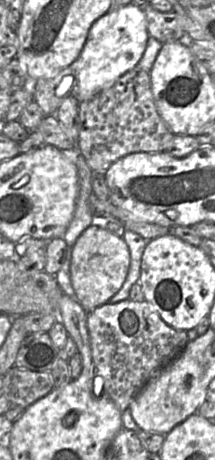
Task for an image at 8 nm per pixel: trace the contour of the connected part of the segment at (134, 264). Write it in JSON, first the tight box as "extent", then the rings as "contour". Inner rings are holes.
{"extent":[109,230,150,304],"contour":[[[129,230],[125,231],[122,238],[126,242],[130,252],[130,267],[121,289],[109,300],[109,304],[129,299],[131,287],[135,283],[139,283],[143,252],[148,241],[150,241]]]}

